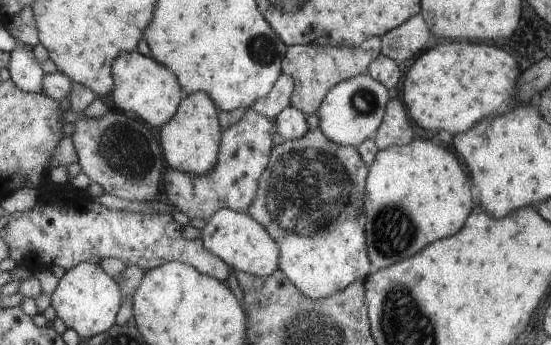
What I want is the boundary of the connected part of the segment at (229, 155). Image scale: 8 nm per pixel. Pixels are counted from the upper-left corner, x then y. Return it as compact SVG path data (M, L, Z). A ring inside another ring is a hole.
M252 106L249 107L237 123L224 130L219 161L211 173L195 176L171 167L165 171L165 196L169 200L168 204L190 219L203 218L206 221L219 209L246 213L259 192L259 180L271 160L271 136L275 133L275 124L271 119L259 114Z

